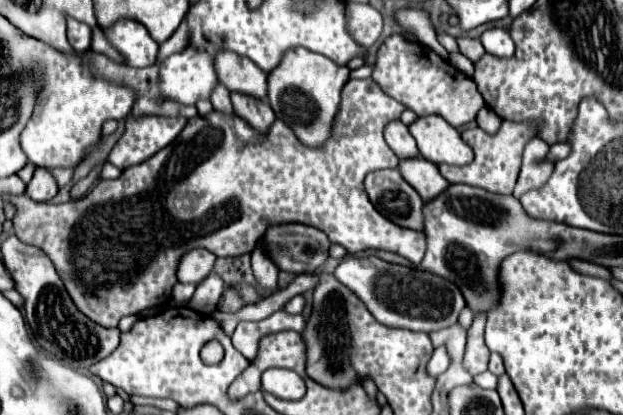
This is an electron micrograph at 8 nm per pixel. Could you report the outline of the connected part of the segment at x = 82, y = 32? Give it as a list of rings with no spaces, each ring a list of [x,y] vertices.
[[[69,19],[69,25],[67,25],[67,39],[69,39],[69,45],[75,49],[75,51],[87,51],[91,47],[91,29],[89,25],[85,23],[79,23],[75,19]]]

